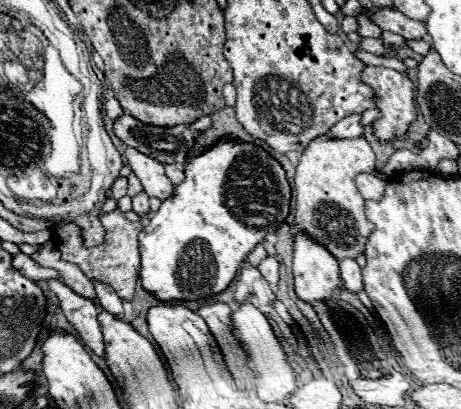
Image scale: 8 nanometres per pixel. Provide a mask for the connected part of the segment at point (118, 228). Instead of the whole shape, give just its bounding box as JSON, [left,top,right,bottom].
[54,210,142,300]

